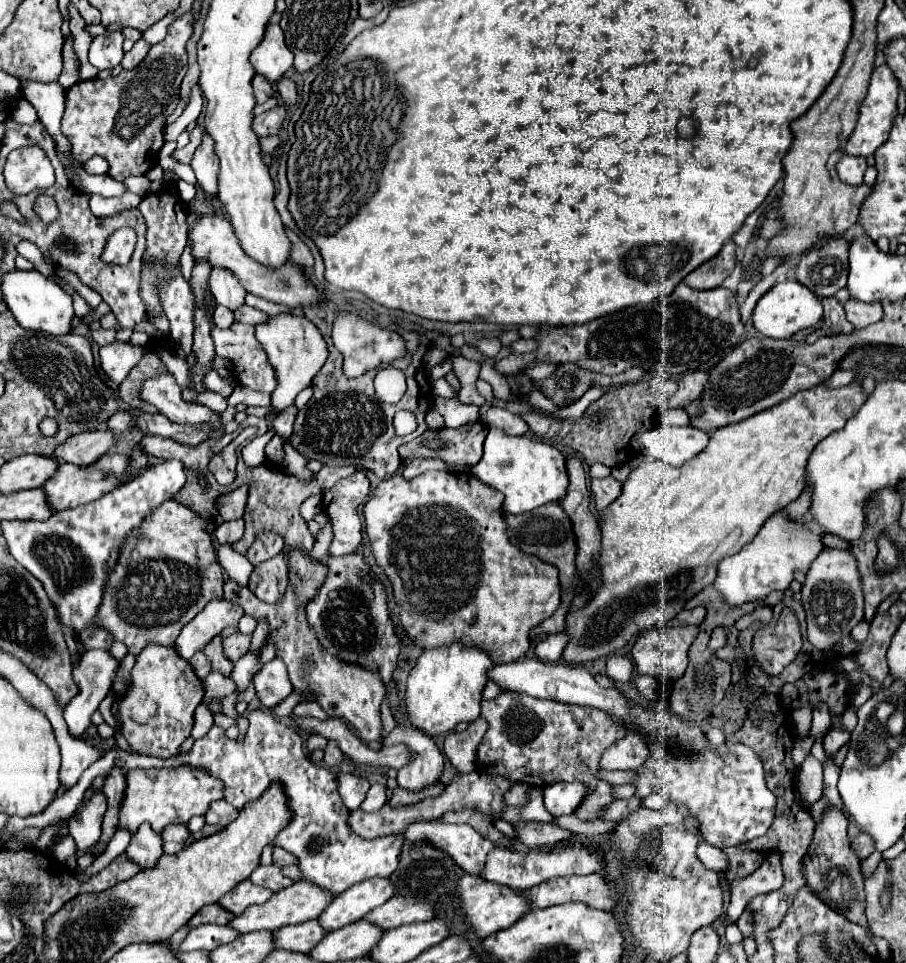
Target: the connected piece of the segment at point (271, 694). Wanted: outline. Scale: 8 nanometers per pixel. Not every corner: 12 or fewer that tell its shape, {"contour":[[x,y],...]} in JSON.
{"contour":[[281,659],[253,677],[263,707],[277,707],[293,691]]}

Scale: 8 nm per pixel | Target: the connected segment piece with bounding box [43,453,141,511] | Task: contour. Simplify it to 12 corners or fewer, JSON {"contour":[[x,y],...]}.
{"contour":[[131,457],[63,463],[43,489],[55,511],[85,505],[125,485]]}

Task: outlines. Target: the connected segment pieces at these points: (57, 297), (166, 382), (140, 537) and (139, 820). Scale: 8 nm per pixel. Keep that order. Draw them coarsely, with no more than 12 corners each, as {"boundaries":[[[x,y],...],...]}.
{"boundaries":[[[39,271],[3,275],[23,329],[73,331],[71,297]],[[169,371],[143,379],[139,399],[187,425],[221,425],[219,413],[187,405]],[[153,511],[109,573],[97,625],[171,647],[225,575],[209,523]],[[205,769],[127,771],[121,823],[149,823],[205,815],[223,799],[221,779]]]}

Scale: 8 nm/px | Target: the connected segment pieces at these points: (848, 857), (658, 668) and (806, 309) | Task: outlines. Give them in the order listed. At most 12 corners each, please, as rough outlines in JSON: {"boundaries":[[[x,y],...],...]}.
{"boundaries":[[[827,807],[803,875],[833,911],[867,927],[847,815]],[[699,627],[641,635],[631,653],[639,675],[673,685],[689,665]],[[797,279],[775,283],[753,309],[755,329],[789,339],[823,317]]]}

